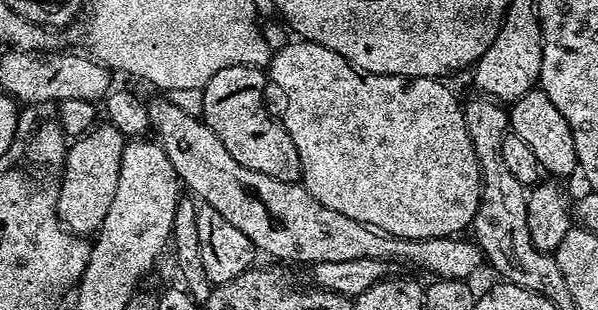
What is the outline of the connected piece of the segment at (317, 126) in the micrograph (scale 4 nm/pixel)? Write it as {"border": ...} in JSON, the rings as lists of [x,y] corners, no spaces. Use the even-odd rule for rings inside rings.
{"border":[[[301,38],[293,41],[295,44],[286,44],[282,49],[271,55],[268,65],[268,80],[282,91],[286,99],[286,109],[280,115],[281,123],[286,126],[286,133],[292,138],[296,150],[300,154],[302,167],[301,185],[307,188],[328,210],[336,210],[345,214],[347,218],[356,218],[356,222],[376,228],[380,232],[387,232],[400,238],[409,240],[427,240],[441,236],[457,237],[471,227],[476,218],[476,210],[480,206],[482,197],[482,175],[480,166],[476,162],[476,150],[472,146],[472,138],[468,138],[466,119],[462,113],[463,105],[445,88],[441,79],[432,76],[385,76],[375,72],[361,72],[348,58],[336,54],[336,50],[328,50],[328,46],[320,46],[311,40]]]}

